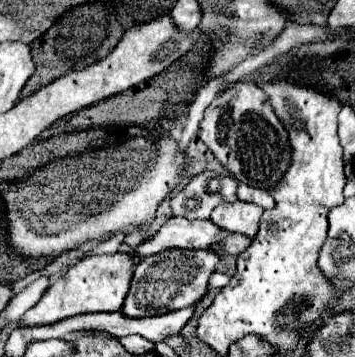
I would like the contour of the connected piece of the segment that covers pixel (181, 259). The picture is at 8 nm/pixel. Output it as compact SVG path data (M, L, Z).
M167 249L159 255L143 259L135 269L131 289L125 299L125 309L121 309L121 313L125 313L129 319L141 319L199 303L207 293L207 281L211 273L215 273L217 263L219 257L215 251L195 249Z

